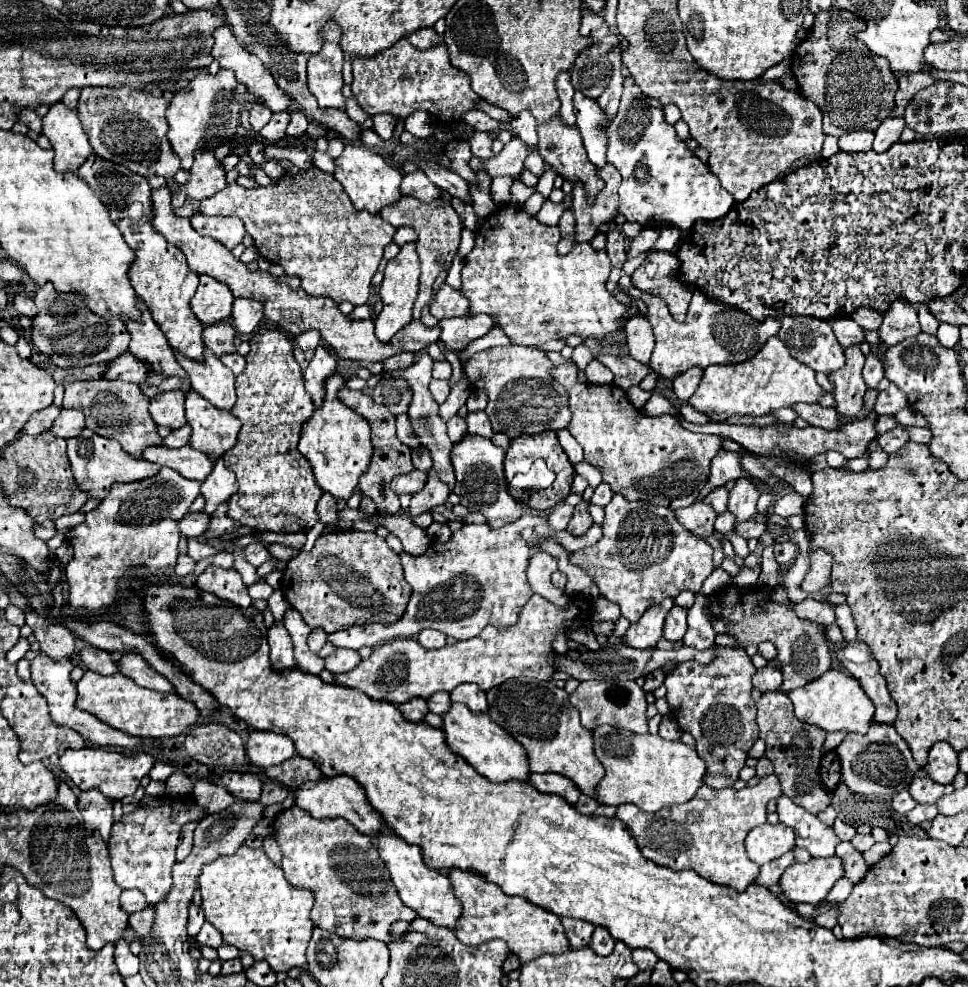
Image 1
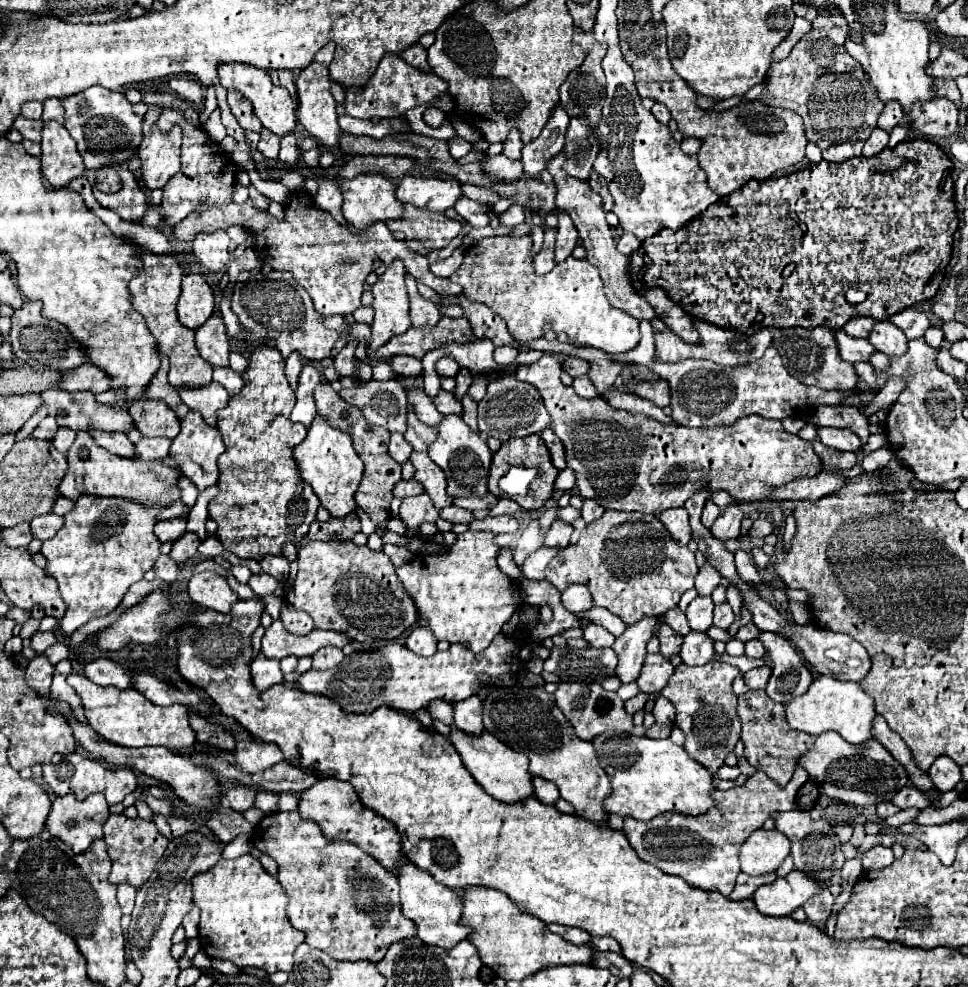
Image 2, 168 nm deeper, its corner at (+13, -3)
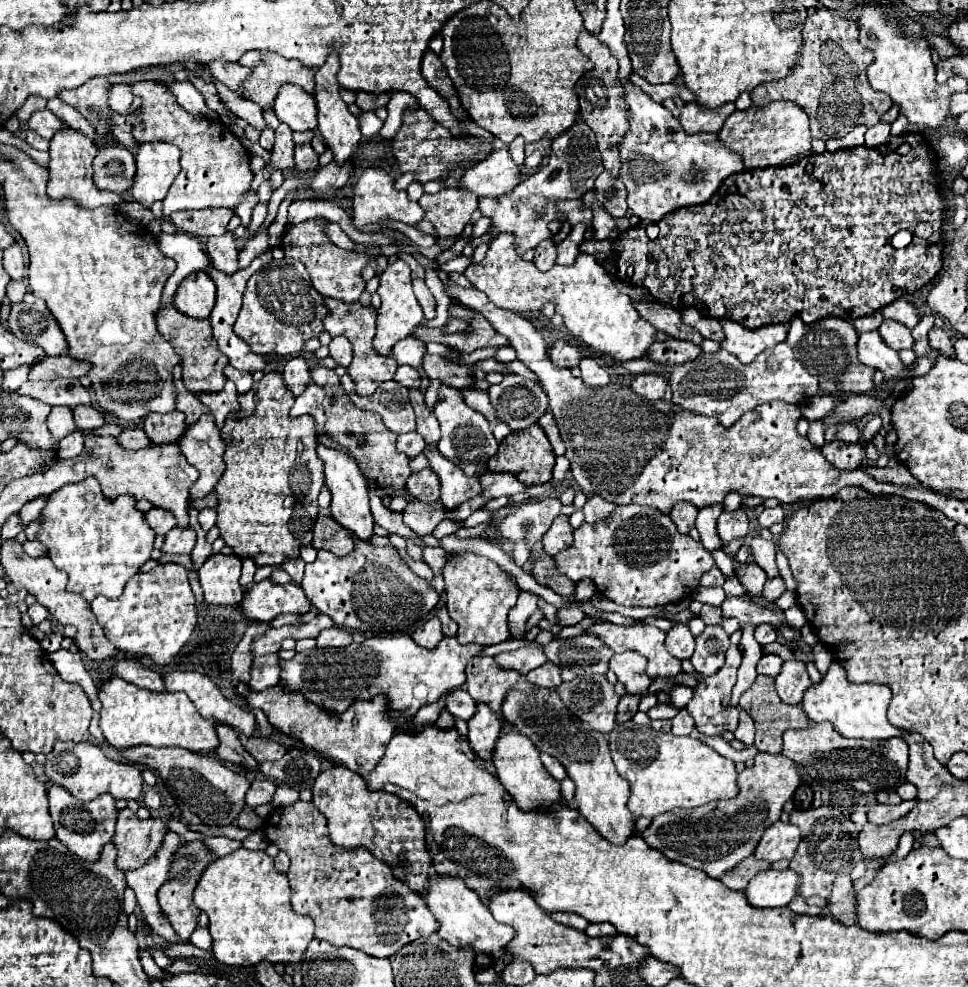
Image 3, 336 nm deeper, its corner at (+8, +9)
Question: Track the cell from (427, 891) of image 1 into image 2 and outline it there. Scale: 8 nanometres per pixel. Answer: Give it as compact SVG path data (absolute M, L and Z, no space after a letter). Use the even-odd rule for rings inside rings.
M408 861L400 863L400 867L396 869L396 875L400 883L400 911L414 921L416 937L420 941L450 949L452 945L468 937L470 929L458 925L458 919L462 913L462 899L456 891L444 887L442 883L436 883L428 873L420 871L416 865Z

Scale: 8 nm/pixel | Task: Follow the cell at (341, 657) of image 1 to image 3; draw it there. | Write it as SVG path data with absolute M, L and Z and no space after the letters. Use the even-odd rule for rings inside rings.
M329 627L319 633L317 647L347 647L353 641L351 631L341 627Z

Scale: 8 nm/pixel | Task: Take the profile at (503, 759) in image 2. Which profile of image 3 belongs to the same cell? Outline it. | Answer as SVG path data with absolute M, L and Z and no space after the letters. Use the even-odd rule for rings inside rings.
M517 731L503 733L493 751L493 765L497 769L499 781L503 783L503 787L507 787L509 795L523 811L545 811L555 803L563 803L561 785L545 771L537 747L533 747L533 743L525 735Z

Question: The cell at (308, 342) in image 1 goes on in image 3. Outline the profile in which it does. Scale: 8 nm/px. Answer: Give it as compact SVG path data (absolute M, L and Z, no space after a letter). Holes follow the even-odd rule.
M293 357L287 361L285 369L283 369L283 379L285 385L289 387L289 391L297 397L305 391L305 387L311 383L309 379L309 367L305 363L303 357Z

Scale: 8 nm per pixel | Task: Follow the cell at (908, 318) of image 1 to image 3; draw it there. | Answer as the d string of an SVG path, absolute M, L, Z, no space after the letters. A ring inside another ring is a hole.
M883 321L881 327L879 327L879 335L881 339L895 351L901 351L901 349L911 349L913 347L913 337L911 337L911 331L903 325L903 323L897 323L897 321Z

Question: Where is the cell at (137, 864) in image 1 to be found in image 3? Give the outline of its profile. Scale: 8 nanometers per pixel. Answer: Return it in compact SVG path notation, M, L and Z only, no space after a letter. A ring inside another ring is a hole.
M129 809L119 811L117 829L113 843L117 847L117 861L115 865L121 871L137 869L145 865L161 847L167 827L161 819L147 819L141 821Z

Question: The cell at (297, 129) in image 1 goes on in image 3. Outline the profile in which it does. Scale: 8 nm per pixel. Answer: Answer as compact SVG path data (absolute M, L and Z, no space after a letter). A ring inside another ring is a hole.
M309 143L295 147L297 171L301 171L301 173L313 173L319 167L319 161L317 159L319 159L319 155L313 151L313 147Z

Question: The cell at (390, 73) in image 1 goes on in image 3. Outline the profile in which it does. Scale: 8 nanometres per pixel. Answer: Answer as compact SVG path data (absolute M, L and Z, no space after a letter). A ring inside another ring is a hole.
M359 91L357 93L357 105L363 109L363 111L377 111L379 107L385 107L389 103L389 95L371 95L371 93L365 93L365 91Z

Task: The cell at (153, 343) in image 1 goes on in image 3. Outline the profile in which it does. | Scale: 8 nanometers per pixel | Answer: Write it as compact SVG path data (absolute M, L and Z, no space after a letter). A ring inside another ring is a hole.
M181 367L173 369L173 383L177 387L177 411L185 413L185 423L187 425L193 425L209 409L197 399L197 395L193 395L191 391L185 389L183 379L181 379Z

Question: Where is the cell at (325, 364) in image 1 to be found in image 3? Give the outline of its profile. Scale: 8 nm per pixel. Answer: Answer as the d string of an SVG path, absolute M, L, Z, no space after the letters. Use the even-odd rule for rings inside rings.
M311 383L305 391L303 391L303 395L299 395L297 399L295 399L295 405L291 407L291 415L293 417L299 417L299 415L303 415L303 413L307 413L307 415L311 415L315 421L317 421L317 431L321 433L323 431L323 425L325 425L325 413L323 413L323 397L325 397L325 393L323 393L323 389L321 387L317 387L315 383Z

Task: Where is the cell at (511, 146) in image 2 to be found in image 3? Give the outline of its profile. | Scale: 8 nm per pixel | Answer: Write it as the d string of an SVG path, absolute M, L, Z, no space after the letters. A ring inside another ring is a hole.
M515 137L515 141L509 145L511 159L513 159L517 165L523 165L523 149L525 149L525 141L523 141L521 137Z

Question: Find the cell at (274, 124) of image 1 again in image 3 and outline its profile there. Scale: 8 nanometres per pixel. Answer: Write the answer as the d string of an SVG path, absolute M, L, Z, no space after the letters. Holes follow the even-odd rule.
M281 123L279 129L275 131L275 147L271 153L271 159L267 163L267 167L263 167L261 171L254 174L253 181L251 182L251 189L257 193L259 185L263 181L269 179L269 175L279 169L279 171L293 171L295 169L295 161L293 161L293 151L295 151L295 143L291 139L291 129L289 125Z

